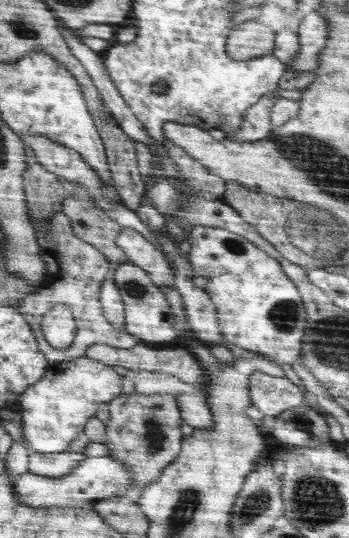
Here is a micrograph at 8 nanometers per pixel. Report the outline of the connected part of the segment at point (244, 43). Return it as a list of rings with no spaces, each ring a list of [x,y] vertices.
[[[256,20],[236,25],[227,38],[227,53],[232,58],[249,61],[272,54],[275,45],[274,30]]]

